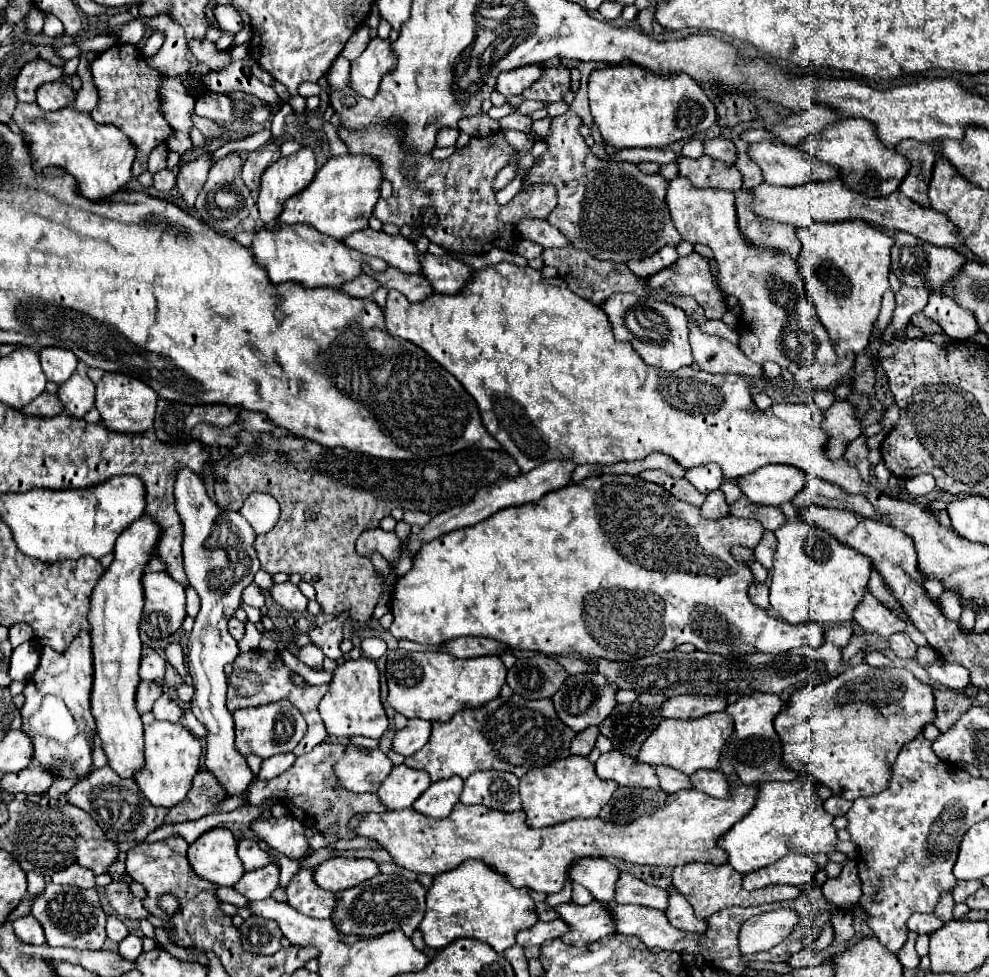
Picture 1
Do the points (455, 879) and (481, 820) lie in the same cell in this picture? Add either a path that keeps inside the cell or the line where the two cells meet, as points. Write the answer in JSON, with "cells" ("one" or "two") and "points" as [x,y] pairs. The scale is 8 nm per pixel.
{"cells":"two","points":[[434,877],[444,874],[449,870],[454,870],[465,860],[475,859],[482,860],[485,864],[496,868],[513,885]]}

